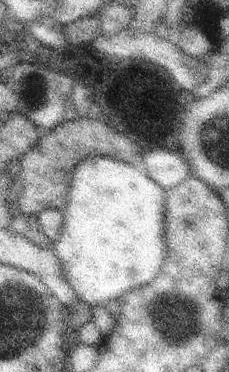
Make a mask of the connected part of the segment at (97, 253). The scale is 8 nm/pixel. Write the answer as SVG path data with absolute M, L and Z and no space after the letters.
M113 157L81 161L71 173L63 233L53 251L79 301L107 307L111 299L123 299L131 289L155 279L167 259L165 189L125 161Z

